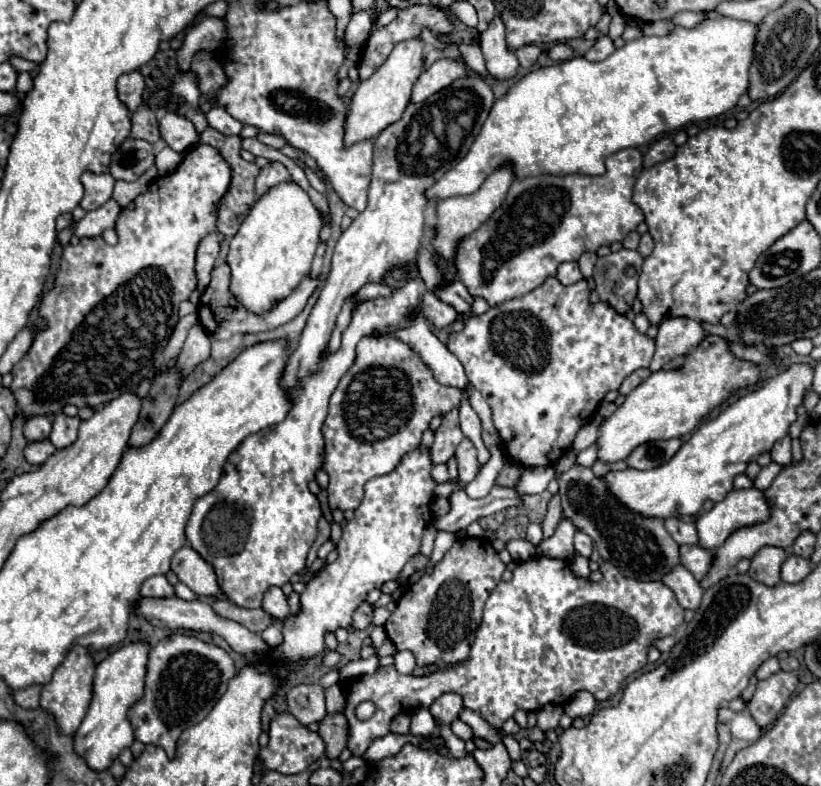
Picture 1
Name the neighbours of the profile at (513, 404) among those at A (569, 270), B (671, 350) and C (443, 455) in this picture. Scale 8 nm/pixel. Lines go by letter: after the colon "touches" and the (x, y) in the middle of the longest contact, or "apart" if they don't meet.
A: touches (566, 284)
B: touches (653, 353)
C: apart

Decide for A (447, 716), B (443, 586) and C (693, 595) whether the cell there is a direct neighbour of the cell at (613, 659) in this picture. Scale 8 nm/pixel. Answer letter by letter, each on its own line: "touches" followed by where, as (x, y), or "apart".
A: touches (447, 693)
B: touches (476, 630)
C: touches (673, 595)

